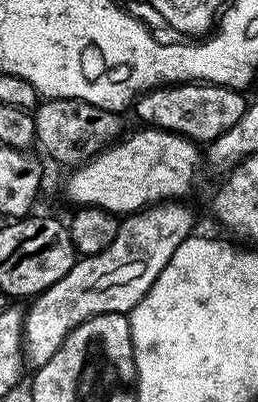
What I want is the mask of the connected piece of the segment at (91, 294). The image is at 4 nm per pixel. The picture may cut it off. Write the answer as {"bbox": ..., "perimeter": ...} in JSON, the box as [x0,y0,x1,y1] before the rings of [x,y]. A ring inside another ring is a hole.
{"bbox":[22,201,194,369],"perimeter":[[[169,201],[121,218],[114,241],[110,241],[102,253],[77,258],[62,281],[50,285],[50,289],[27,304],[22,346],[24,361],[29,368],[39,369],[46,365],[71,331],[87,319],[106,313],[128,315],[136,308],[169,263],[175,249],[193,234],[194,215],[184,205],[180,201]]]}

